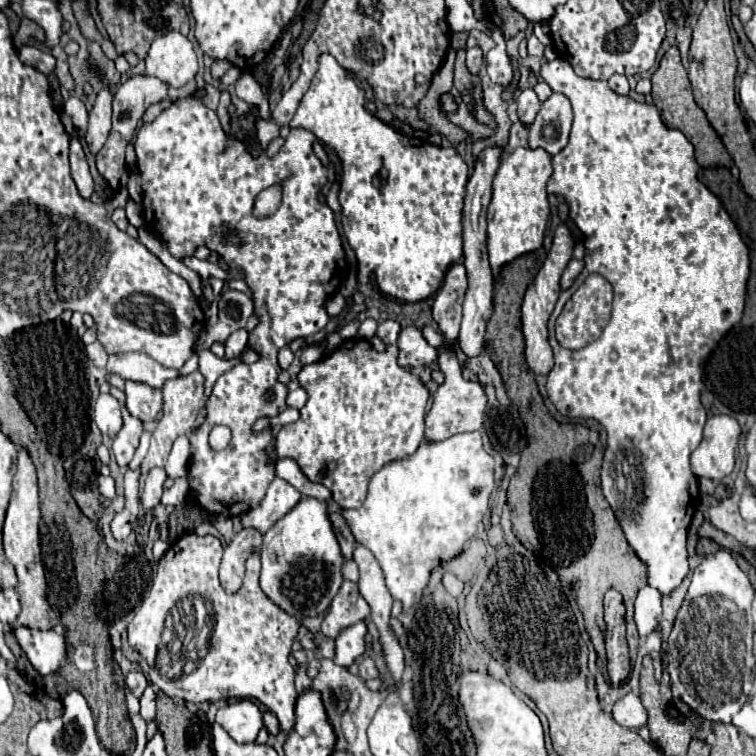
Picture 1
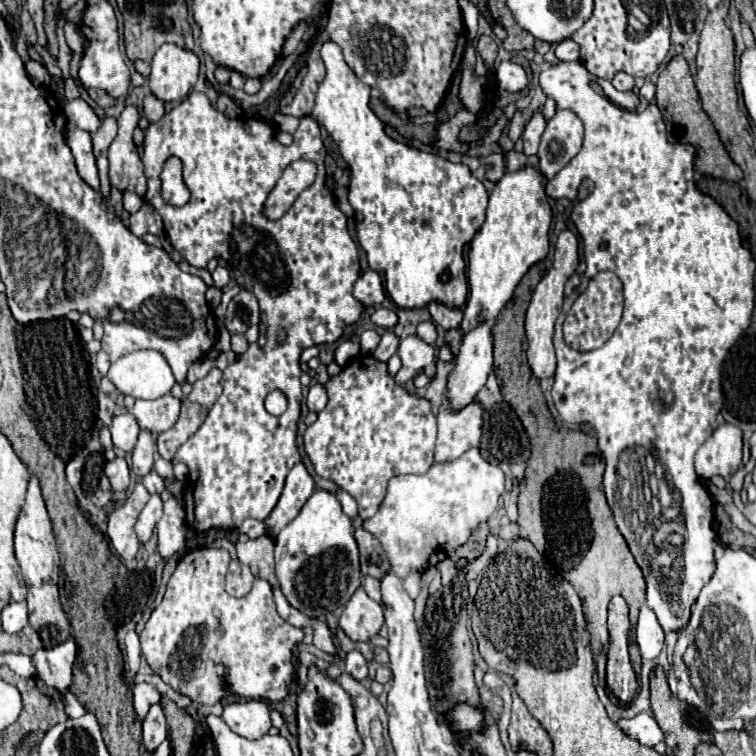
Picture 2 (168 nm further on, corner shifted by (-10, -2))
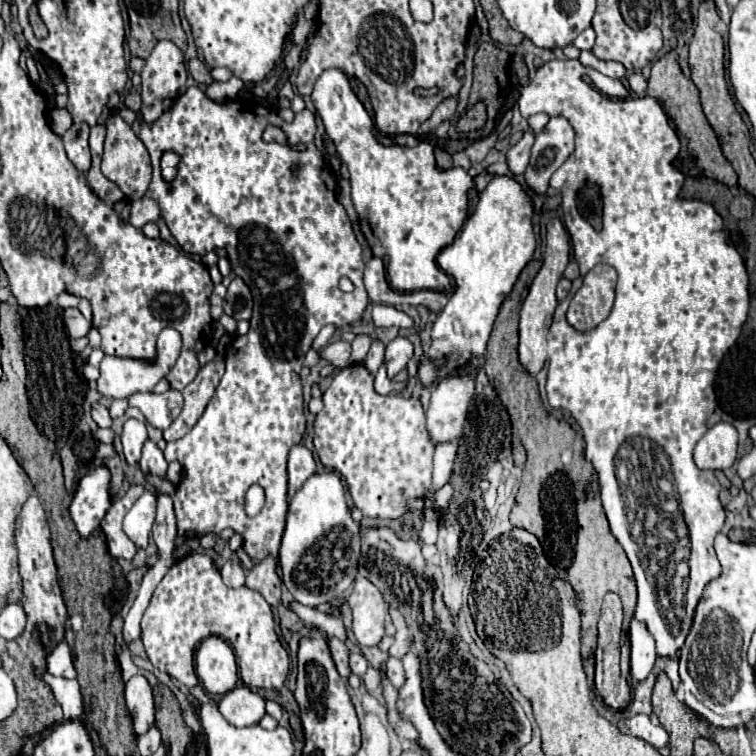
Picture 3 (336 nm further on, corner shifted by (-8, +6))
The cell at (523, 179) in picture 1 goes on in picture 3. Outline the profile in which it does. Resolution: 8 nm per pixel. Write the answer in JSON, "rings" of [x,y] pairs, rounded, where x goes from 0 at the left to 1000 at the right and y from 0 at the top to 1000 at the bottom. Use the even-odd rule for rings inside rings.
{"rings":[[[651,234],[598,327],[590,327],[579,337],[582,353],[601,369],[601,382],[571,427],[571,454],[563,464],[563,480],[553,483],[553,501],[561,512],[590,501],[598,491],[611,488],[624,472],[640,472],[659,409],[709,329],[701,287],[704,269],[680,234]]]}

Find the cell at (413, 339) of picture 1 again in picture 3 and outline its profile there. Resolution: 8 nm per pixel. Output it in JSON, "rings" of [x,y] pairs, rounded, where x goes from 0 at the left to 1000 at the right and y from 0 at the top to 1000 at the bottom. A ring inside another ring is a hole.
{"rings":[[[524,446],[521,451],[516,451],[511,456],[508,480],[511,480],[511,493],[513,493],[516,501],[521,496],[526,496],[537,485],[540,475],[545,472],[545,467],[548,467],[548,459],[537,446]]]}

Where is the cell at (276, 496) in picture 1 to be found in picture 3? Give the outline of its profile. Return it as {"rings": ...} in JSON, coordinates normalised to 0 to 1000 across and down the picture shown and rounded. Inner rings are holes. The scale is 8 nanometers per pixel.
{"rings":[[[389,589],[381,602],[381,639],[384,639],[384,657],[399,644],[399,639],[418,626],[418,610],[413,604],[413,597],[402,589]]]}

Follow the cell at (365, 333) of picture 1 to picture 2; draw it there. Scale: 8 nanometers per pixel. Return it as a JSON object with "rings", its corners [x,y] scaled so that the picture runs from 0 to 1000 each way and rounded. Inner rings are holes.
{"rings":[[[487,435],[479,440],[476,446],[476,459],[479,459],[479,467],[492,467],[497,462],[497,456],[503,454],[503,443],[495,438],[495,435]]]}

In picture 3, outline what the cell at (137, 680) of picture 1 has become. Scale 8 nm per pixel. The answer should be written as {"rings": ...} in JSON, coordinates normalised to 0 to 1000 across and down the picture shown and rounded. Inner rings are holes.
{"rings":[[[180,893],[167,903],[167,933],[177,954],[180,972],[190,972],[204,959],[204,922],[198,903]]]}

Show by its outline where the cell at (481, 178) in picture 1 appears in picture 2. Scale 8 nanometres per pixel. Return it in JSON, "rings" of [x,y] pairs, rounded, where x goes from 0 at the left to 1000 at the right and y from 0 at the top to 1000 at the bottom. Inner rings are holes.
{"rings":[[[635,425],[611,448],[601,488],[593,499],[590,522],[601,541],[611,541],[627,530],[635,512],[651,491],[651,430]]]}

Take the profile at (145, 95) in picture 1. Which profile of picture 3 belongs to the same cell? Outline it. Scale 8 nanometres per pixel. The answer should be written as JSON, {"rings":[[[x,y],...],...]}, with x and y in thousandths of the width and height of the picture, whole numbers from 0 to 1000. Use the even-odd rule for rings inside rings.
{"rings":[[[143,155],[140,160],[140,187],[138,187],[138,208],[135,208],[135,229],[151,239],[161,255],[167,258],[169,266],[185,263],[201,234],[201,218],[198,218],[198,205],[193,202],[193,194],[188,187],[180,181],[180,176],[172,171],[172,165],[161,155]]]}

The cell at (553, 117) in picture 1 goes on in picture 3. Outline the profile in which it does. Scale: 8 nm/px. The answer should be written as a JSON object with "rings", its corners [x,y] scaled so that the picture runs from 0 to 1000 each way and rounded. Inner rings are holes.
{"rings":[[[730,155],[709,179],[704,208],[693,229],[696,245],[709,255],[722,255],[725,237],[759,200],[759,171],[746,155]]]}

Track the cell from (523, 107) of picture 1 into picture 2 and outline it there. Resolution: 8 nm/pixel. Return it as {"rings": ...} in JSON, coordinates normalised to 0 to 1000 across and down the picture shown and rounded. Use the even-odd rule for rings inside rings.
{"rings":[[[706,147],[704,157],[696,163],[693,171],[693,202],[696,205],[706,205],[712,200],[712,189],[714,189],[714,179],[722,168],[722,157],[717,152],[717,147]]]}

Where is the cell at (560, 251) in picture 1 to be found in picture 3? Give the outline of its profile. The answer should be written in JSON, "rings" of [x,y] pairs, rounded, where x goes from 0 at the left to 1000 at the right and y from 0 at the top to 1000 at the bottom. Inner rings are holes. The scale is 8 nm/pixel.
{"rings":[[[738,287],[728,290],[722,298],[722,335],[720,335],[720,345],[717,345],[717,356],[712,358],[712,364],[706,366],[698,393],[690,401],[690,411],[688,411],[688,454],[685,454],[685,472],[688,480],[693,483],[693,488],[701,496],[709,496],[722,478],[722,443],[730,427],[730,417],[733,409],[738,403],[735,398],[735,374],[741,372],[749,351],[751,351],[751,337],[754,337],[754,316],[751,308],[743,298],[743,292]]]}

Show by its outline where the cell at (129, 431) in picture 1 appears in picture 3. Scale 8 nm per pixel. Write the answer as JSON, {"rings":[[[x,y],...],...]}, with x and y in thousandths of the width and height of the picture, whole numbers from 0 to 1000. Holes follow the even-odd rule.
{"rings":[[[198,581],[190,586],[190,594],[188,594],[188,607],[185,607],[185,620],[190,626],[198,626],[198,628],[209,628],[209,631],[220,631],[220,620],[222,620],[222,612],[214,602],[214,597],[209,594],[206,586],[201,586]]]}

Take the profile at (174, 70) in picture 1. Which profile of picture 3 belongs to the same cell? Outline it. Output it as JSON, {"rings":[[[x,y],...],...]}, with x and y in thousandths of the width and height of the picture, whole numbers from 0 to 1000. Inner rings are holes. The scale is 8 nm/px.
{"rings":[[[212,54],[204,67],[198,70],[198,75],[193,78],[193,86],[188,91],[188,165],[206,160],[220,144],[225,144],[233,134],[233,128],[238,126],[238,118],[246,112],[246,86],[243,86],[243,73],[241,67],[228,57],[228,54]]]}

